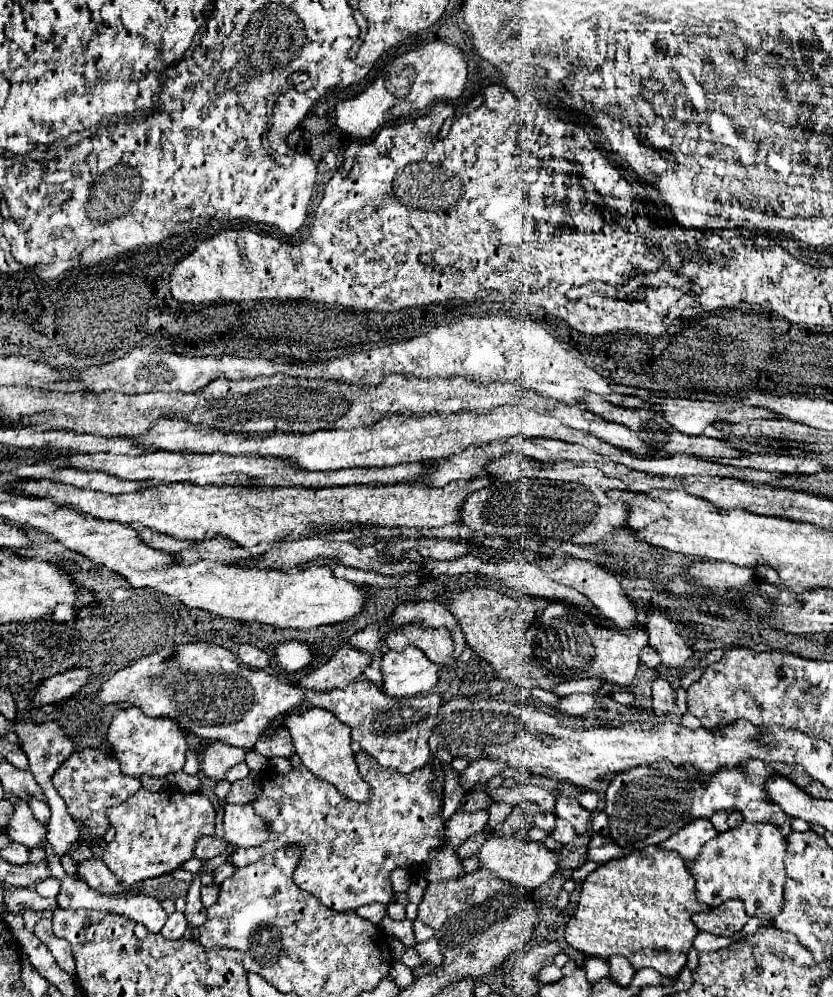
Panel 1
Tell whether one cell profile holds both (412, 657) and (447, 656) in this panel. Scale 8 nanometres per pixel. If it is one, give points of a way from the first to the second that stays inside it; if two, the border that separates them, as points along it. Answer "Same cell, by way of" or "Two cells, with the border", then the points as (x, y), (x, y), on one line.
Two cells, with the border (385, 650), (401, 652), (408, 645), (416, 646), (425, 653), (425, 656), (431, 662), (442, 667)

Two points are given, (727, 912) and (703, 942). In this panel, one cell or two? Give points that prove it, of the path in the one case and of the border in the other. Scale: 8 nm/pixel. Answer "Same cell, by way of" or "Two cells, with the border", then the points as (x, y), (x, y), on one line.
Two cells, with the border (693, 947), (692, 945), (694, 938), (696, 937), (699, 931), (710, 932), (711, 934), (727, 938), (731, 937)

